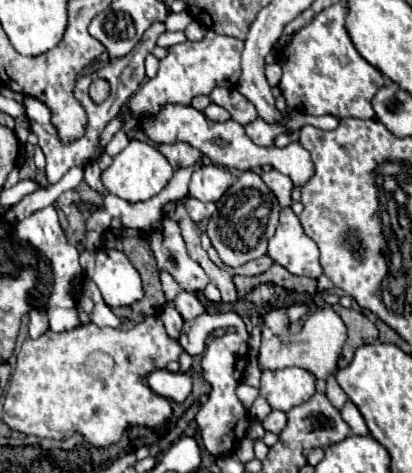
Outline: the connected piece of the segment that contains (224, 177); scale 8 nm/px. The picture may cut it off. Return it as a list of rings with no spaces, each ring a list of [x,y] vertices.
[[[203,163],[191,177],[189,193],[203,203],[217,203],[221,195],[231,187],[233,175],[225,167],[217,167],[213,163]]]

